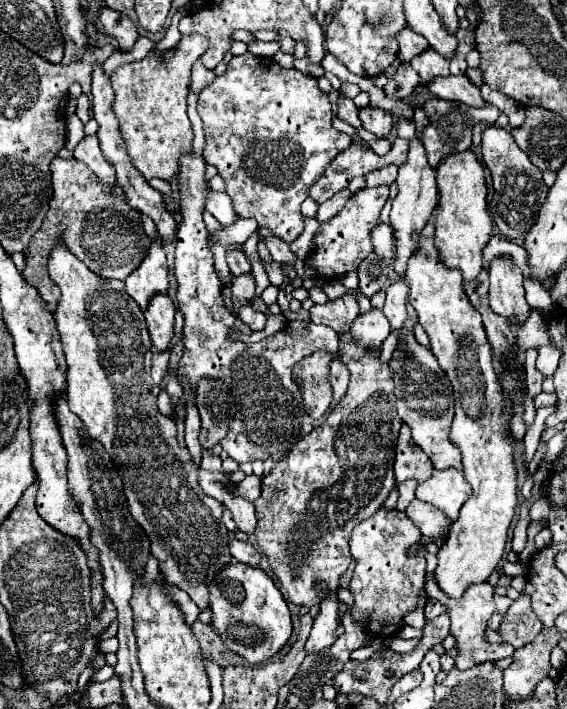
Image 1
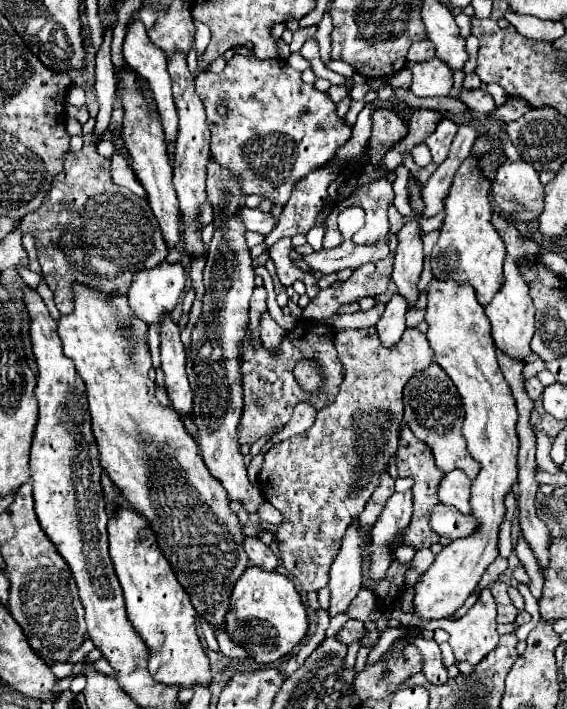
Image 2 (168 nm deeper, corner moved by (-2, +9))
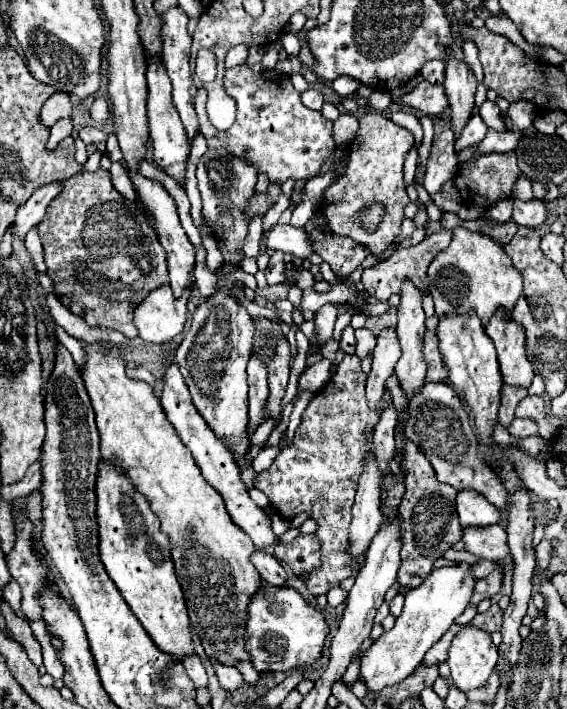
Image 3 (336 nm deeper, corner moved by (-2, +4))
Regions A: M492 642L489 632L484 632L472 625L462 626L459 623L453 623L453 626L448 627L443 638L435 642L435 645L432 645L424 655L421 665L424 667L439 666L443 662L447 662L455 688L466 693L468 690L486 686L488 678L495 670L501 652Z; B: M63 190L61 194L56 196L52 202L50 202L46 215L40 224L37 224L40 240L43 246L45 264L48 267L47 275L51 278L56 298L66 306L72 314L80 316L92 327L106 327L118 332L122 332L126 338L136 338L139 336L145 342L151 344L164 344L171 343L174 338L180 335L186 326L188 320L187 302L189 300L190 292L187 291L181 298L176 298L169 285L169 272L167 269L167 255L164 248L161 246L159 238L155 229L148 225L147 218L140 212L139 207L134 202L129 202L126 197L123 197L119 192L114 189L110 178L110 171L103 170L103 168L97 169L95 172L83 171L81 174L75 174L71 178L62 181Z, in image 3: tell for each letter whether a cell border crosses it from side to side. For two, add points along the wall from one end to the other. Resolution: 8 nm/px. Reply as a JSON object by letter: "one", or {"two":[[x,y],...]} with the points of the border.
{"A":{"two":[[463,626],[451,640],[447,661]]},"B":{"two":[[168,285],[161,285],[154,289],[134,309],[132,320],[139,335]]}}

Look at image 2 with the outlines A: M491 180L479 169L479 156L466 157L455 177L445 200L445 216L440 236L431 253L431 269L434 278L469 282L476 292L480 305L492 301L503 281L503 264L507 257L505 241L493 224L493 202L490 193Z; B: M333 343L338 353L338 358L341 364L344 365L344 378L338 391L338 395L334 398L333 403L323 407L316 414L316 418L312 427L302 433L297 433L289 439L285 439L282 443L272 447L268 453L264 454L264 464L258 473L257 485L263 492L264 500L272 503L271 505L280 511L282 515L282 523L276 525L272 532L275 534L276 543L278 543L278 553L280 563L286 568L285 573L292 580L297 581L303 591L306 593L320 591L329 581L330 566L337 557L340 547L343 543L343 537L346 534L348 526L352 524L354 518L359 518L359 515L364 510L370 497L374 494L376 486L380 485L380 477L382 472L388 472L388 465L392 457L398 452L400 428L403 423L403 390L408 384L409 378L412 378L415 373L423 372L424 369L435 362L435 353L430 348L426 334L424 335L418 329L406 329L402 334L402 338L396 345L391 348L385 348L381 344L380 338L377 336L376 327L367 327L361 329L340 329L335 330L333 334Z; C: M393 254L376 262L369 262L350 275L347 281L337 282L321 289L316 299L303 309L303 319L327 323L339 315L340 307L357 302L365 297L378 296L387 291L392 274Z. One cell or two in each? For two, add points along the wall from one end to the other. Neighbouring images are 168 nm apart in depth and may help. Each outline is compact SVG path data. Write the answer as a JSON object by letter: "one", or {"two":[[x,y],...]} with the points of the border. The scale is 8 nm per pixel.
{"A":"one","B":"one","C":"one"}

